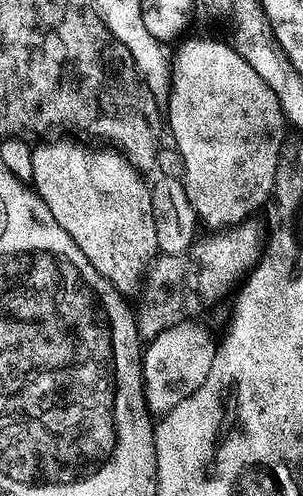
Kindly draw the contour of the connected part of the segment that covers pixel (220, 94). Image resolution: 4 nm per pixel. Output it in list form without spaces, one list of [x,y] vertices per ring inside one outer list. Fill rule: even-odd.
[[[189,37],[181,46],[178,47],[177,53],[172,54],[172,77],[169,85],[169,98],[167,102],[167,133],[173,136],[171,142],[172,148],[183,159],[183,184],[186,189],[187,197],[190,199],[191,207],[197,213],[197,220],[202,226],[206,225],[206,230],[220,231],[228,229],[234,225],[240,225],[248,222],[249,217],[256,209],[264,207],[268,201],[271,201],[273,193],[273,184],[275,183],[275,175],[277,174],[277,166],[281,153],[281,140],[285,137],[285,129],[287,130],[287,122],[285,115],[281,111],[281,104],[275,95],[275,91],[271,91],[271,87],[267,87],[267,83],[263,83],[263,79],[259,79],[259,75],[255,75],[251,63],[247,63],[247,59],[239,56],[229,45],[228,40],[220,39],[216,41],[213,37]]]

